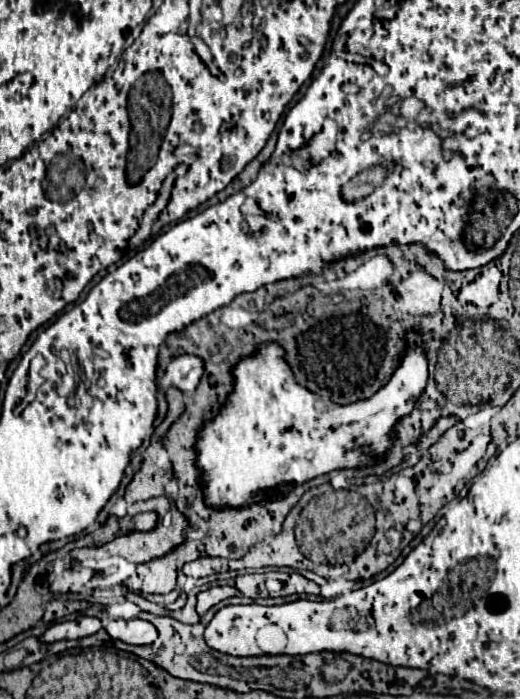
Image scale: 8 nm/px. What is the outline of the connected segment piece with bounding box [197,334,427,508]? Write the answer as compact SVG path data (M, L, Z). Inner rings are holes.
M409 334L409 350L403 358L403 364L391 376L389 384L379 390L379 394L371 396L367 402L355 402L351 406L331 406L329 412L319 414L313 408L315 394L301 388L283 360L283 350L277 344L269 344L257 350L255 356L245 358L237 364L235 376L235 392L227 408L219 412L215 420L211 420L201 430L201 438L197 442L199 450L199 468L203 470L203 488L205 502L213 508L225 506L245 506L261 498L263 488L275 488L281 482L305 482L319 474L327 474L337 468L353 468L371 464L373 454L383 456L385 450L393 444L391 428L393 424L413 410L415 400L423 392L427 384L427 358L423 348L417 344L417 334Z

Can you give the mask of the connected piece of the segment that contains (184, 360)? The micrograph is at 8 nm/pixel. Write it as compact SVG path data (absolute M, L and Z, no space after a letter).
M179 356L167 366L167 376L181 392L195 392L205 374L205 362L199 356Z

